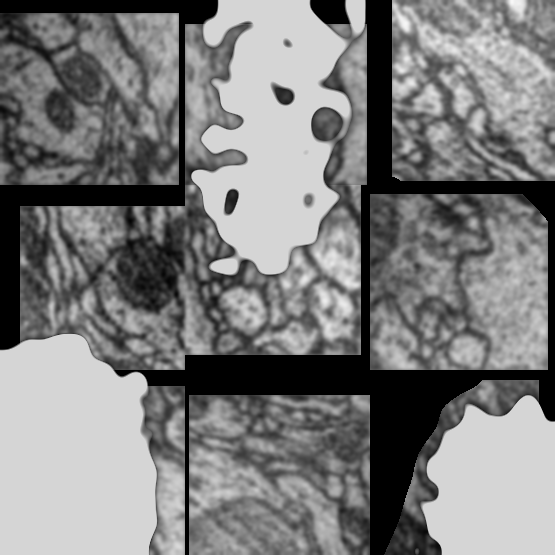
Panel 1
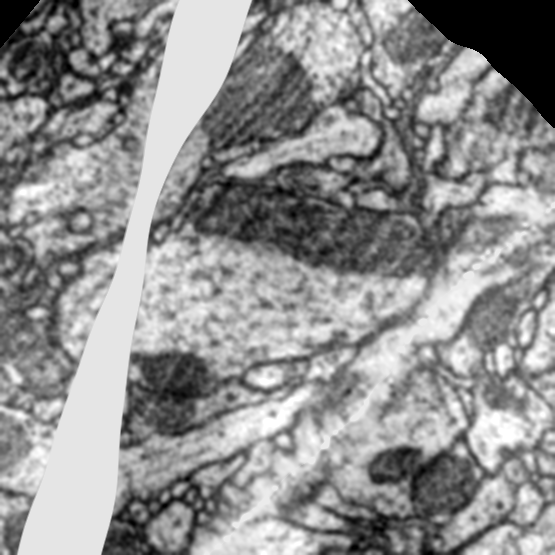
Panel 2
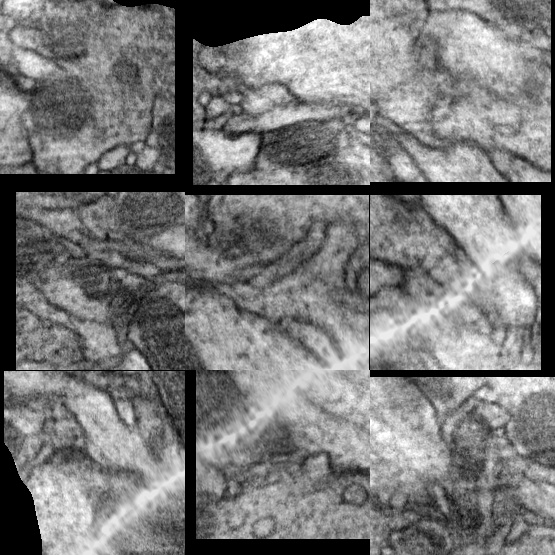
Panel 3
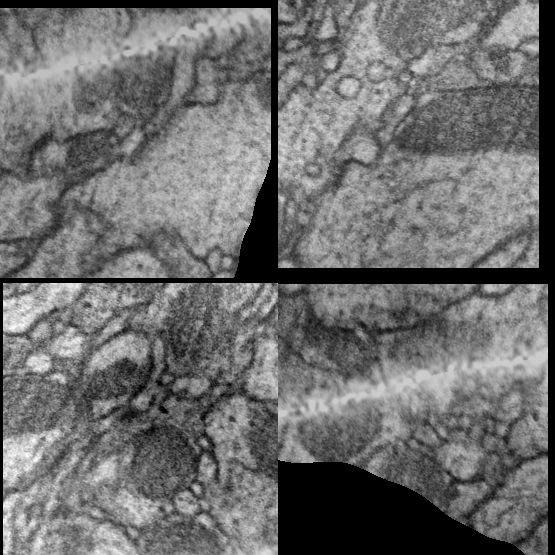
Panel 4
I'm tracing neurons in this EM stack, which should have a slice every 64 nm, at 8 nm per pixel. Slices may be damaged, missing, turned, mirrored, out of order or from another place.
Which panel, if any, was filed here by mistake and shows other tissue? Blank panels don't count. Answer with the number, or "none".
none

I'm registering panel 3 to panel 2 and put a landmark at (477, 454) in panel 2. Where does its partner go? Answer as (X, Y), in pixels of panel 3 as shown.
(255, 147)

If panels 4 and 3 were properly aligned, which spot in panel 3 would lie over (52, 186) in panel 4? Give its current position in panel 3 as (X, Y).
(431, 158)

